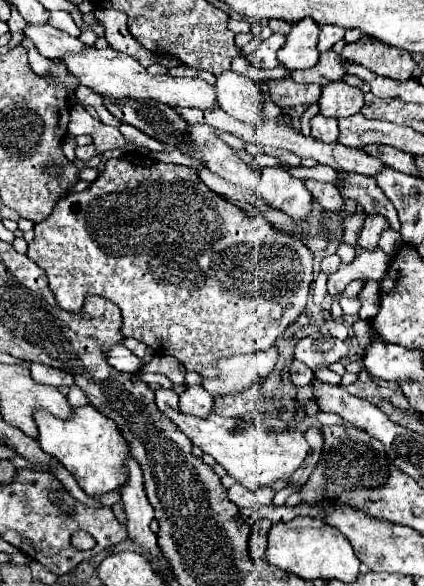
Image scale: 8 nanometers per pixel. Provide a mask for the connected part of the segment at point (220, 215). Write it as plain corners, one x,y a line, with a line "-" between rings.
126,154
122,158
110,158
106,162
104,174
98,176
90,184
88,190
74,192
74,194
60,198
58,204
54,206
54,212
50,214
50,218
36,224
34,232
36,232
36,236
34,236
32,244
28,246
28,258
34,260
48,274
50,290
54,292
58,304
64,310
78,312
78,310
82,310
84,298
88,294
102,296
102,298
114,302
122,310
122,318
124,318
122,320
122,334
126,338
136,338
136,340
144,342
156,354
168,354
168,356
178,358
186,366
186,370
198,372
204,378
214,378
220,374
218,372
220,358
230,358
236,354
254,354
254,352
262,352
262,350
268,350
270,346
274,346
274,342
278,338
282,338
284,330
292,322
296,322
298,316
304,312
310,284
314,280
314,274
312,274
314,256
302,244
300,238
294,238
290,234
274,230
264,220
264,216
258,216
258,218
248,216
244,210
240,210
238,206
234,206
232,202
222,198
220,194
212,192
198,178
198,170
188,168
188,166
178,166
178,164
154,162
154,160
140,156
140,154

